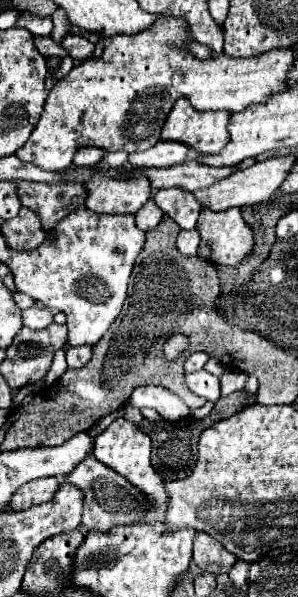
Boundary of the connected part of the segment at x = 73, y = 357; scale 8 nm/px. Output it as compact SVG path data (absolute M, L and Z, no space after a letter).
M83 345L83 347L69 347L67 349L67 365L69 369L79 369L85 363L89 363L91 359L91 347Z

